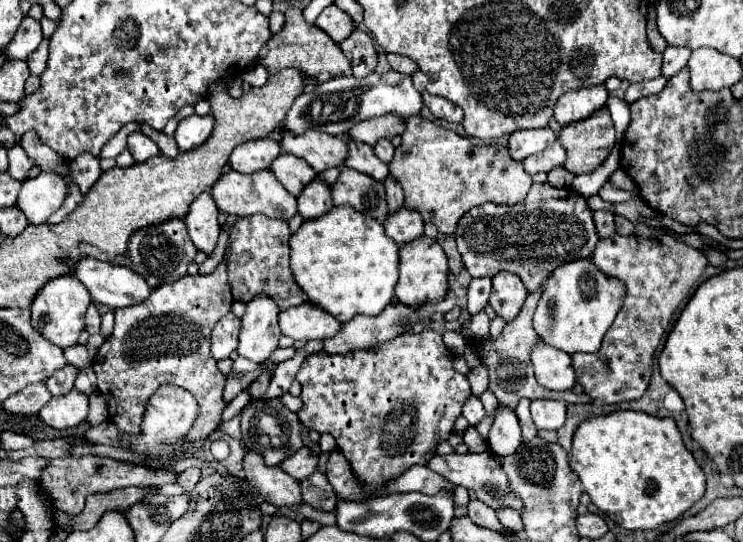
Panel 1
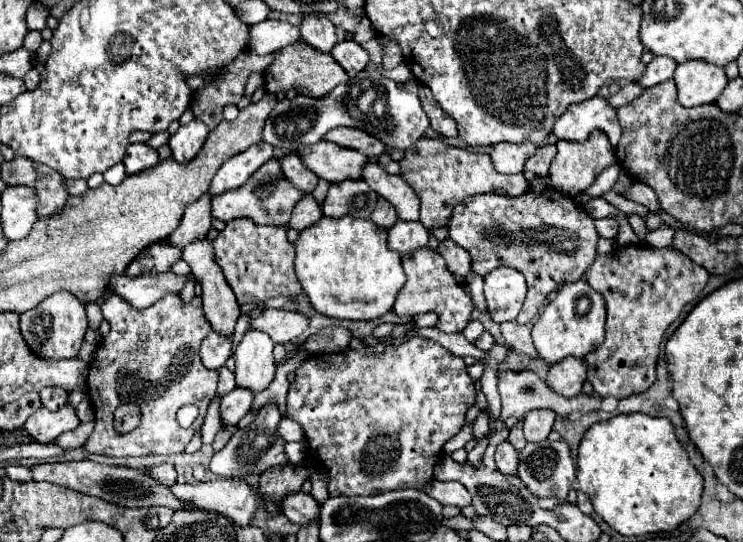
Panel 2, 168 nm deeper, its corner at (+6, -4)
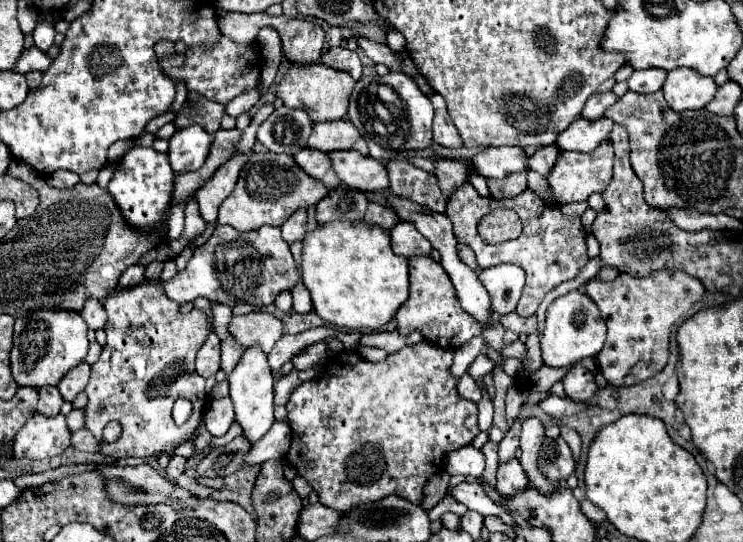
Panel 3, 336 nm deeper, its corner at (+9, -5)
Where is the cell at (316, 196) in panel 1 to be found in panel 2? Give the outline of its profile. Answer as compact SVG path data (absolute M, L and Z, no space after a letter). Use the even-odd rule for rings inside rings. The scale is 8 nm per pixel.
M305 195L293 209L289 227L293 227L295 231L303 231L309 225L315 225L319 219L323 217L321 205L313 199L313 195Z

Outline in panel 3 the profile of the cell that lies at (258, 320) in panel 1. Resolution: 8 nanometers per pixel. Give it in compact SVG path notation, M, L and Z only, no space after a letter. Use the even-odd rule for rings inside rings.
M246 348L242 360L238 362L238 368L228 376L230 382L230 400L234 404L234 420L242 426L242 436L250 444L258 442L272 426L274 422L274 376L272 368L266 364L266 354L260 348Z

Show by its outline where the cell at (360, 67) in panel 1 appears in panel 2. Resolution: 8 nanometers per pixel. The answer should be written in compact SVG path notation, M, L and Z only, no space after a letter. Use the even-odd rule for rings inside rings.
M353 39L349 41L341 41L333 47L331 51L333 59L347 71L349 77L355 77L359 71L363 71L369 63L369 53L359 45L355 43Z

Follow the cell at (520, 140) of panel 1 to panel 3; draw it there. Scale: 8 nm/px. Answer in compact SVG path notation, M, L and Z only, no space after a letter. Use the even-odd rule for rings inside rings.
M514 146L484 148L472 158L472 166L484 178L504 178L514 172L526 172L526 158L524 150Z

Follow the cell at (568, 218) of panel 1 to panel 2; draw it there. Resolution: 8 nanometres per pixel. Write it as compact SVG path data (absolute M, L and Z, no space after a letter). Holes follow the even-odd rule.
M547 187L541 193L527 191L521 197L501 197L495 193L483 193L465 199L453 209L453 215L449 219L449 239L453 239L471 255L471 271L481 277L485 277L497 267L513 267L525 275L529 291L525 305L517 317L517 323L529 323L537 315L549 293L553 293L565 281L579 281L583 277L583 273L595 259L599 235L595 231L593 219L573 197L563 195L553 187Z

